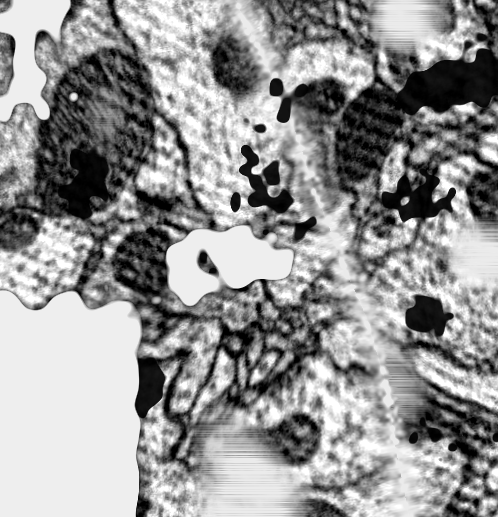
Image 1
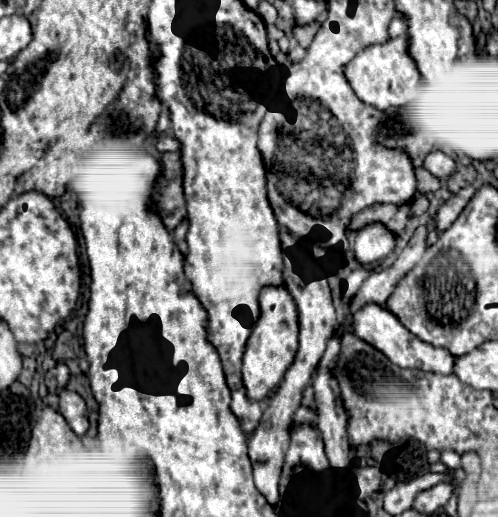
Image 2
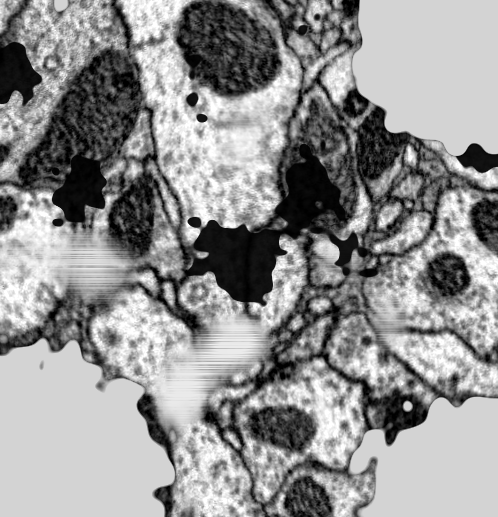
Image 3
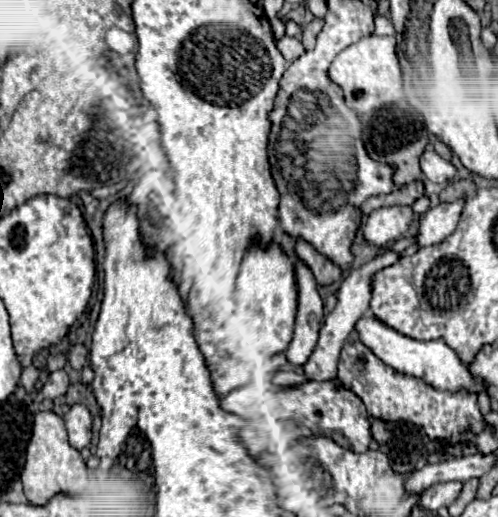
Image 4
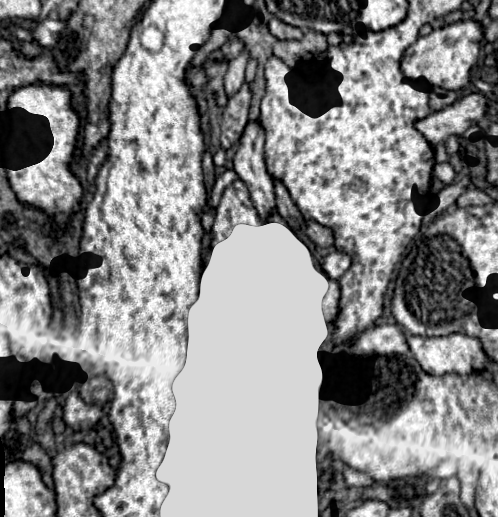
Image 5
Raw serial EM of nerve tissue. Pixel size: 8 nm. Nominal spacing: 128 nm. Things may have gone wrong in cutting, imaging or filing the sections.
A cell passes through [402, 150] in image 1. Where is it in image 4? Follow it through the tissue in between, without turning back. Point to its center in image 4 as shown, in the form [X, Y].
[382, 226]

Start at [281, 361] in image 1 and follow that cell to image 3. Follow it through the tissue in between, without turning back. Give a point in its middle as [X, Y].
[217, 398]

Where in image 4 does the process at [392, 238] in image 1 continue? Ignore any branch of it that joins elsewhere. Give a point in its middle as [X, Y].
[440, 223]

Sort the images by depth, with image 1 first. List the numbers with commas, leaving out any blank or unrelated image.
1, 3, 4, 2, 5

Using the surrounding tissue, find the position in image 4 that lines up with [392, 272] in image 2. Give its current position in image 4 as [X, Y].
[389, 269]

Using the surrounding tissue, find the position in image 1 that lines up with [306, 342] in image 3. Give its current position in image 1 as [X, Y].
[315, 345]

